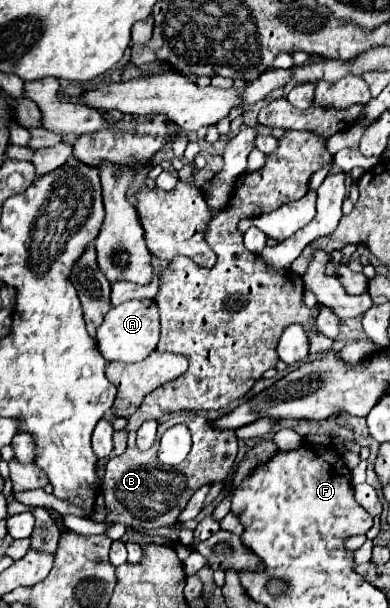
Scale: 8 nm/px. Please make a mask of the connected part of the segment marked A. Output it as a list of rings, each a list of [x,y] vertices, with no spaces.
[[[128,300],[114,306],[96,332],[98,350],[108,362],[140,362],[152,354],[160,340],[160,312],[154,300]]]

